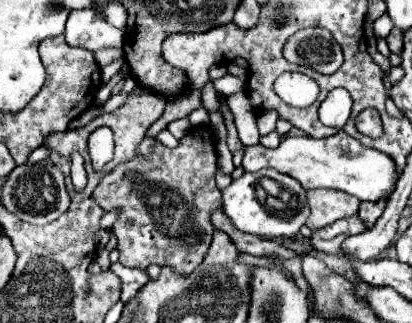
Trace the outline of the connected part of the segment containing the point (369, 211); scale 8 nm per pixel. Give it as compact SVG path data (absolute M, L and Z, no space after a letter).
M380 202L380 204L360 204L360 212L358 212L358 218L364 222L366 228L372 228L372 224L376 224L378 216L384 212L386 204Z

